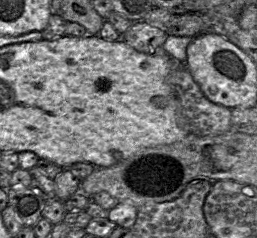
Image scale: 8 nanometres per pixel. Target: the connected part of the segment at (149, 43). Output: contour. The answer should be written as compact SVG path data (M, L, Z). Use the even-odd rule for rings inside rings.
M144 21L133 22L122 35L122 39L132 48L143 53L160 51L167 38L164 29L152 26Z

